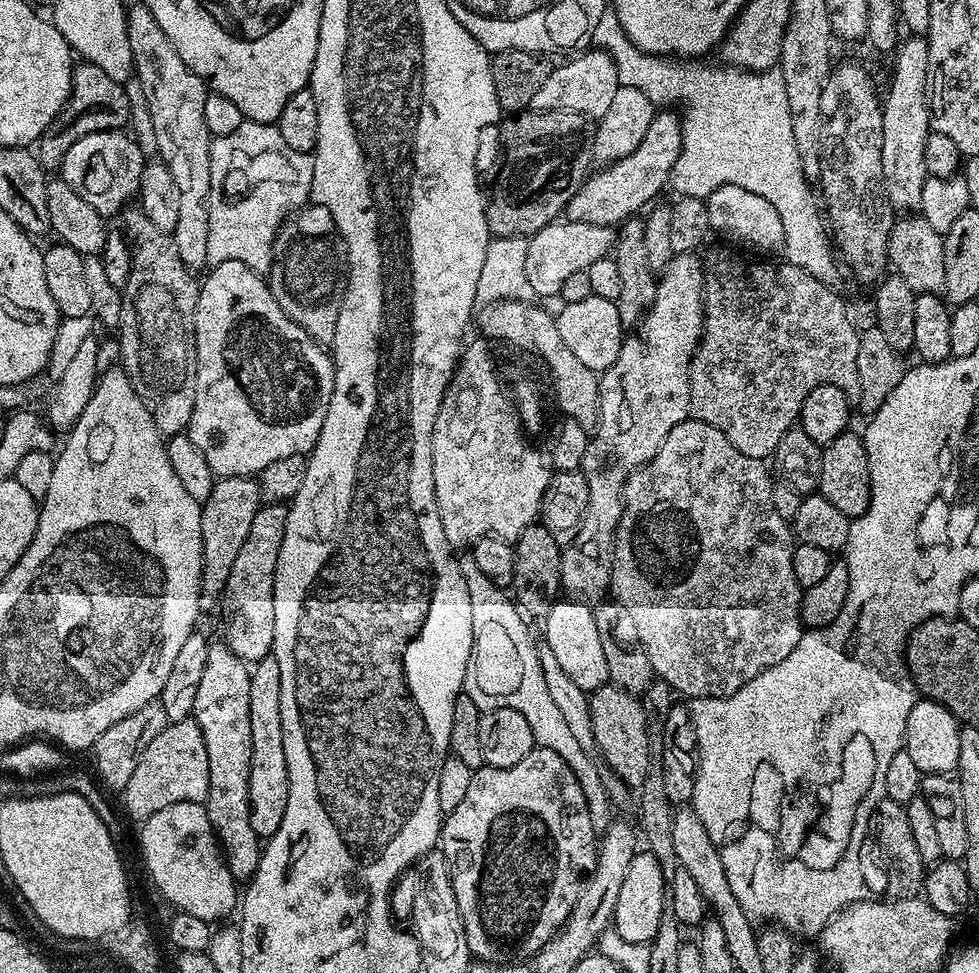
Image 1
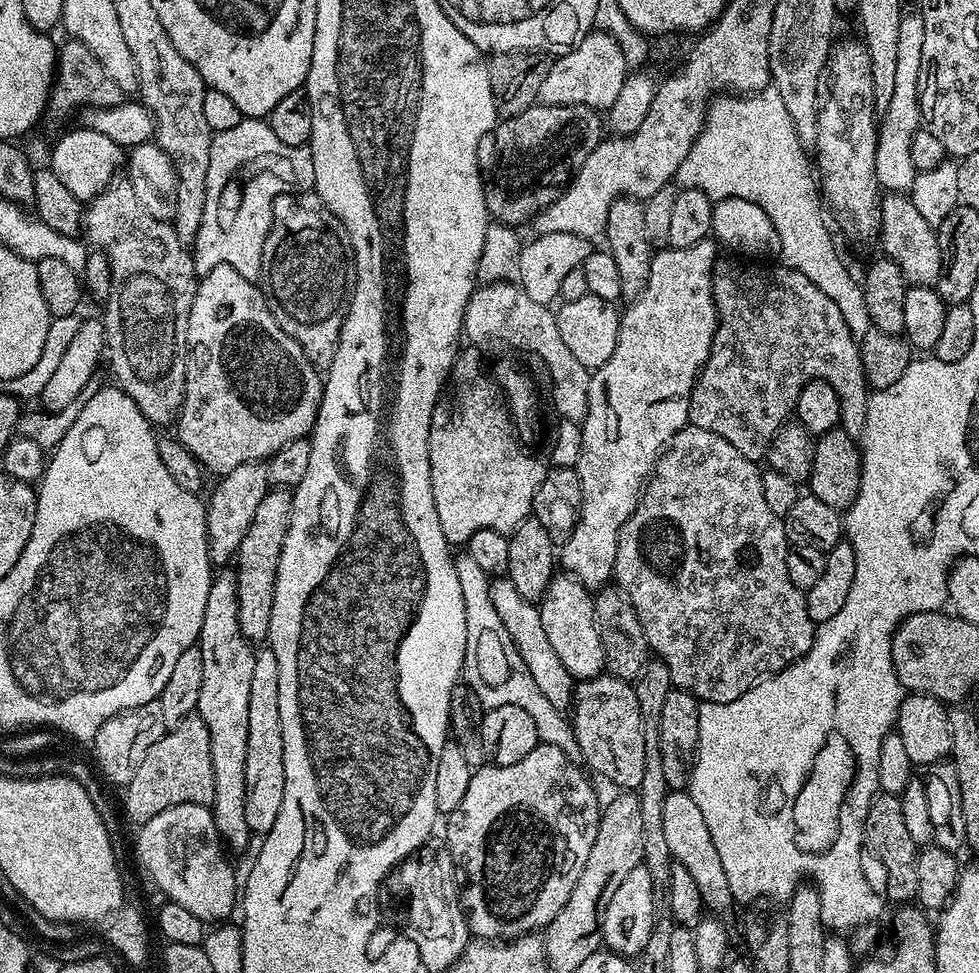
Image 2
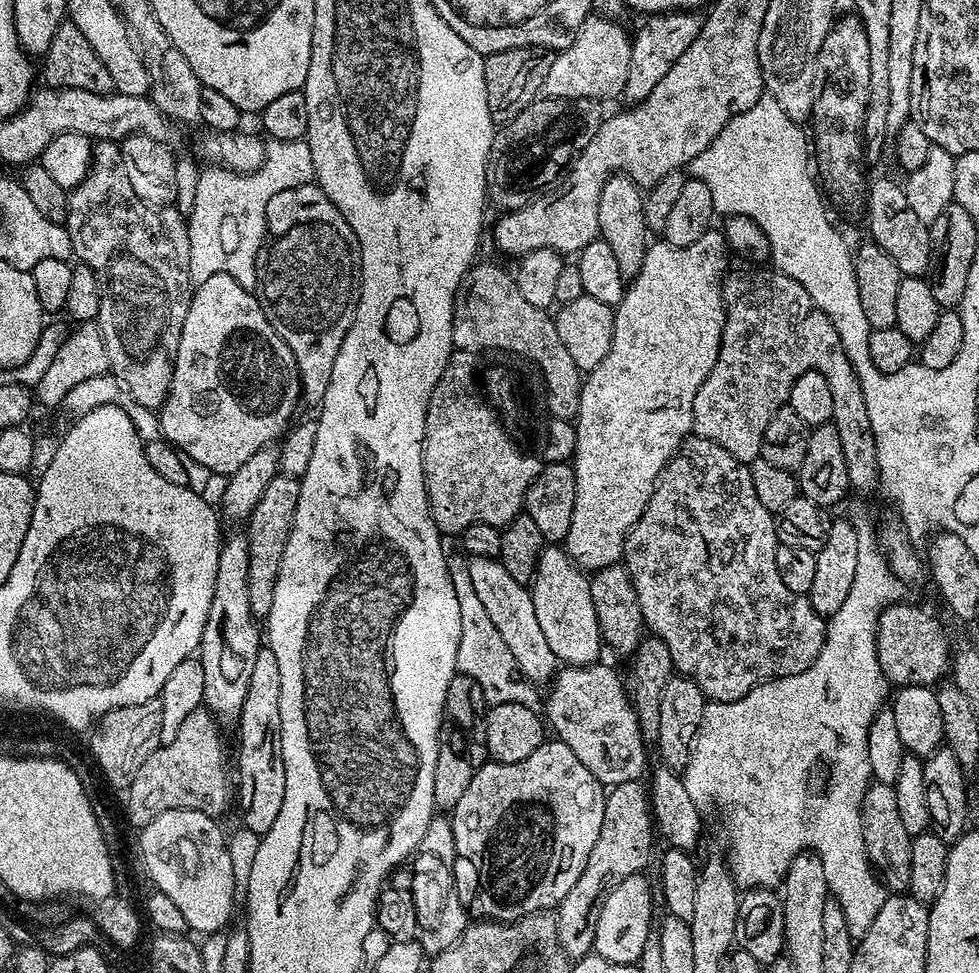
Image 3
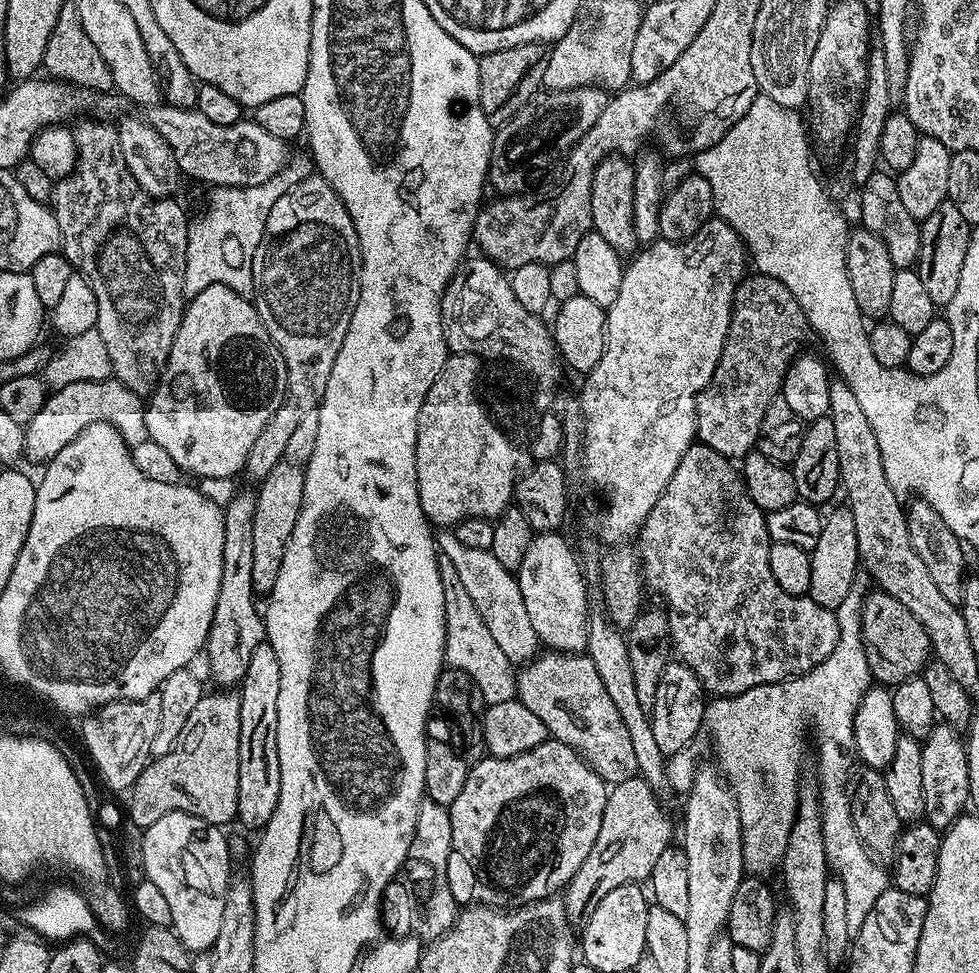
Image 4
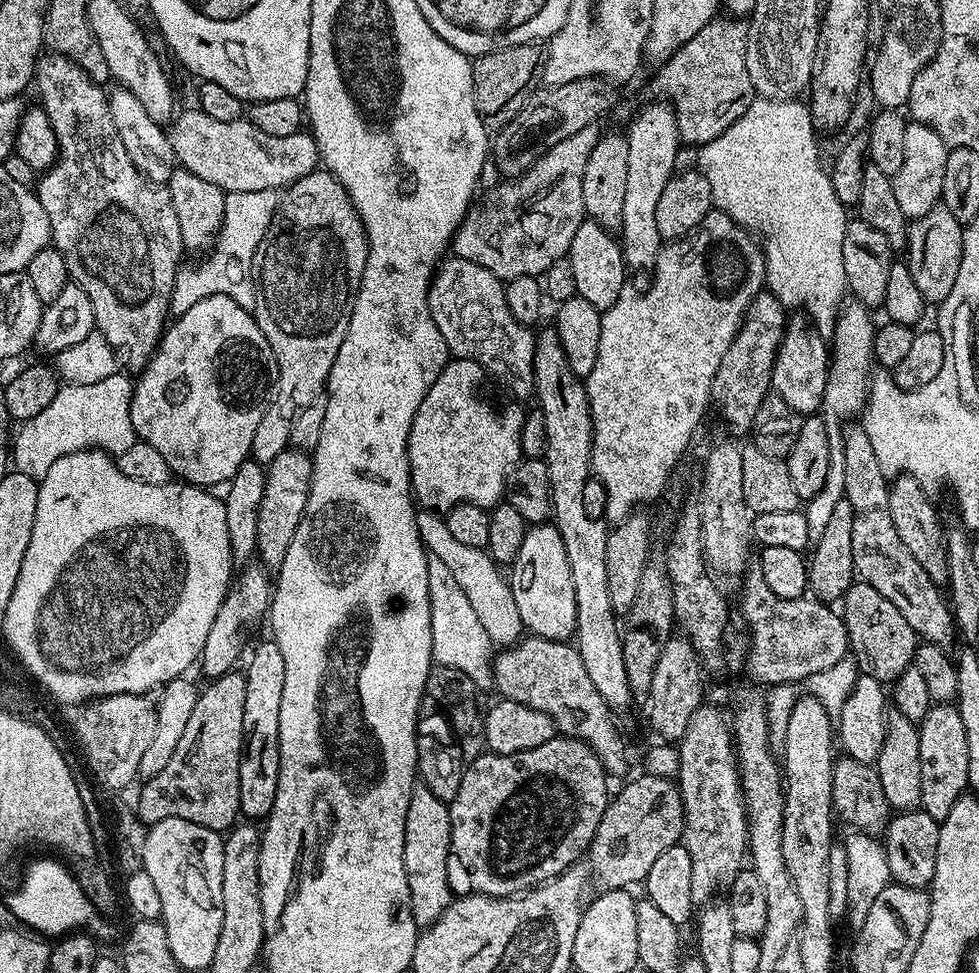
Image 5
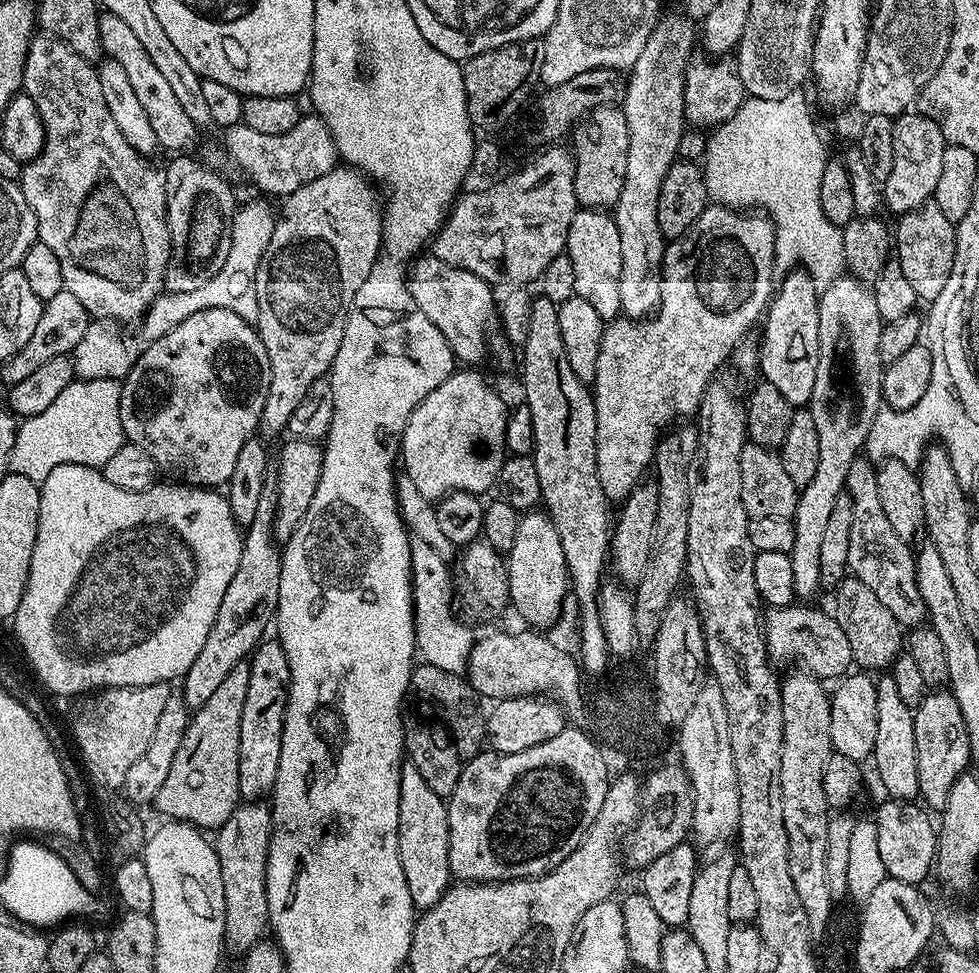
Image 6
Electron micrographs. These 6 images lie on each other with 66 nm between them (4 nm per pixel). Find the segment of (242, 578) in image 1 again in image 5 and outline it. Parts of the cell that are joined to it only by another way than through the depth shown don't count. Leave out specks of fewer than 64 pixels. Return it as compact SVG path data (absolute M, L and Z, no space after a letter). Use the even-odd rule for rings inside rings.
M289 446L266 466L266 490L262 493L262 506L258 506L258 542L255 555L269 573L279 573L282 562L286 562L286 550L294 542L294 530L304 517L312 485L312 457L305 449Z

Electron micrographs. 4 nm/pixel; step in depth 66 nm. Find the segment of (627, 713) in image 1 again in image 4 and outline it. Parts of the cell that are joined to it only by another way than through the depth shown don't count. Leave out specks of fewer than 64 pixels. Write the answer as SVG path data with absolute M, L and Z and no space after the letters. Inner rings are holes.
M551 650L537 655L519 669L516 694L526 710L532 711L542 726L546 726L549 737L575 750L605 784L613 786L638 776L638 757L634 754L626 722L622 722L622 714L618 714L588 655Z

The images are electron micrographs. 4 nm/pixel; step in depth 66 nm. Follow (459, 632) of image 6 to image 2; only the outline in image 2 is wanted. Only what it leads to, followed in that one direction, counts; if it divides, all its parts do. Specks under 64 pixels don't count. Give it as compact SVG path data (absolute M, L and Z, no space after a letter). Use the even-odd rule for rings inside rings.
M467 554L455 557L458 582L462 585L462 602L466 602L466 654L464 655L463 683L471 686L474 694L482 698L482 702L488 708L497 708L513 704L522 706L530 718L534 718L534 726L538 726L538 738L541 744L553 744L558 750L566 753L571 760L581 759L580 747L574 738L574 732L569 717L563 711L550 702L542 690L534 684L534 678L530 676L530 670L526 668L526 662L522 660L522 654L518 652L518 646L514 644L514 638L510 638L510 630L502 626L502 618L498 618L498 610L490 602L490 590L488 585L490 577L477 566L474 558Z

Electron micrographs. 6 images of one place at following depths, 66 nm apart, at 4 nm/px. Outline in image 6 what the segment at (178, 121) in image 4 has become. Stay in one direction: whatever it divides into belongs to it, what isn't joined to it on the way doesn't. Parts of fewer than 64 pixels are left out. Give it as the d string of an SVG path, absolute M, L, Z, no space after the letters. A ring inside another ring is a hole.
M315 114L301 115L294 130L286 130L286 134L258 134L258 130L250 130L243 122L223 129L224 148L236 168L256 188L269 192L272 196L283 198L289 196L298 186L306 186L306 182L314 182L314 178L322 178L330 169L337 167L338 157L332 135L328 128Z

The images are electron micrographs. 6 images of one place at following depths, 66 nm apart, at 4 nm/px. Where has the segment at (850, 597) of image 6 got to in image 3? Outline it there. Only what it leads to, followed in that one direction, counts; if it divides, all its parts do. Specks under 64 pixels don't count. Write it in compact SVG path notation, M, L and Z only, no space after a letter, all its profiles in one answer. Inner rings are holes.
M904 603L892 604L876 620L876 653L882 674L889 685L900 688L911 684L939 685L950 672L948 636L926 609Z

